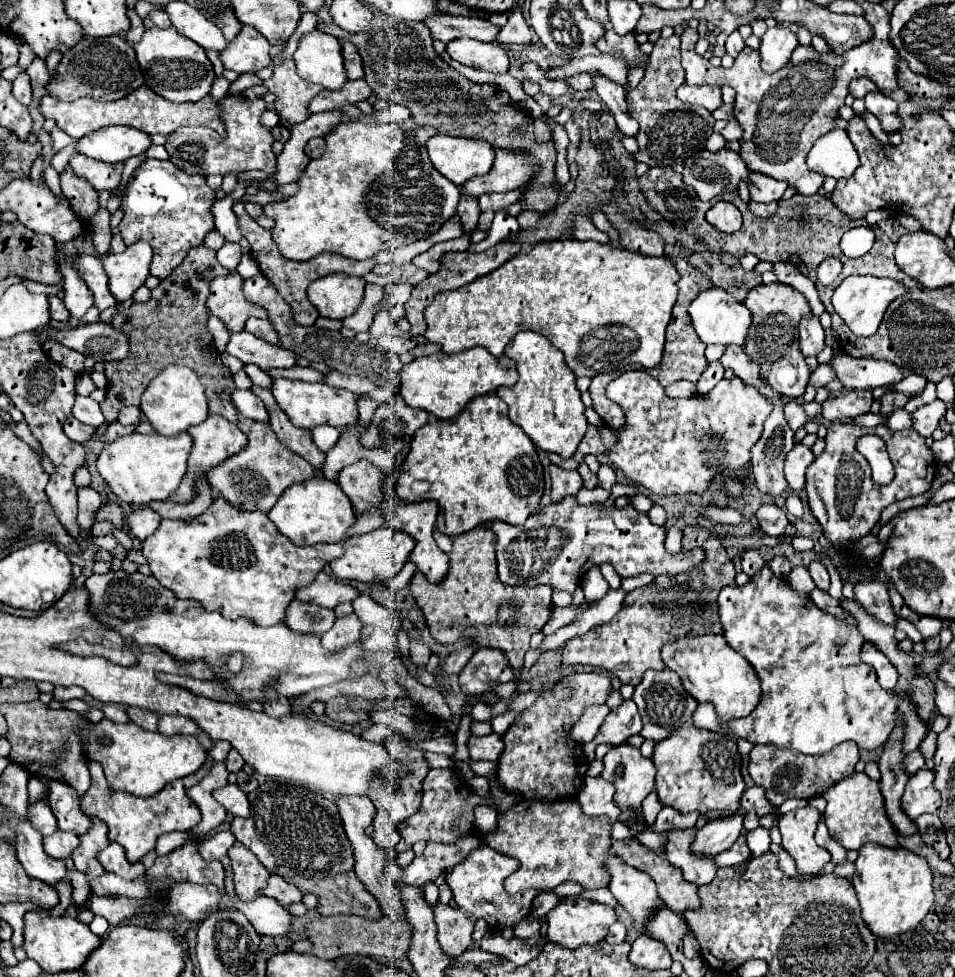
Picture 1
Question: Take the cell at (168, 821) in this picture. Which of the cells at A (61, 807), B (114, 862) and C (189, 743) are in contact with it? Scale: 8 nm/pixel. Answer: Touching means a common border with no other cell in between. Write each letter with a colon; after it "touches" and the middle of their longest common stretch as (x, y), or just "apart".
A: touches (82, 809)
B: touches (124, 852)
C: touches (140, 795)

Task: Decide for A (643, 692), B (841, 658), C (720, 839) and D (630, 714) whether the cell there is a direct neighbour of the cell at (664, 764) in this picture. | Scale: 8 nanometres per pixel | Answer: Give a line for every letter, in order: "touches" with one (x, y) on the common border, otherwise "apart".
A: touches (673, 730)
B: touches (713, 731)
C: touches (725, 814)
D: apart

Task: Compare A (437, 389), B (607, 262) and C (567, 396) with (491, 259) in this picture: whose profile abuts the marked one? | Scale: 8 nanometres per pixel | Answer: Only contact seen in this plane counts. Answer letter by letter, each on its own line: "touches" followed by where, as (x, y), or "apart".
A: apart
B: touches (461, 286)
C: apart

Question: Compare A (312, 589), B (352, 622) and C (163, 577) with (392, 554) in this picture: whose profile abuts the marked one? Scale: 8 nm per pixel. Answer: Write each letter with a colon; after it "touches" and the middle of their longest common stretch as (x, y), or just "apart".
A: touches (337, 578)
B: apart
C: touches (341, 554)

